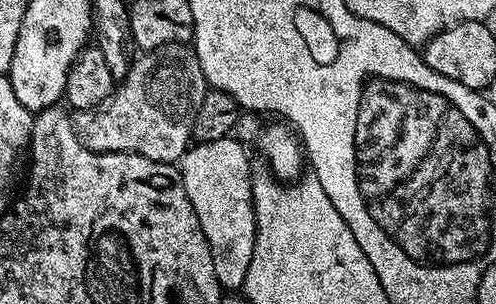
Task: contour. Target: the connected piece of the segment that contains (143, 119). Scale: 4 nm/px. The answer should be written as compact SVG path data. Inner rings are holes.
M170 43L154 47L132 62L126 80L114 88L105 105L74 112L75 134L91 151L126 151L153 161L178 164L192 142L195 111L208 90L209 84L201 69L201 61L195 56L194 46ZM151 87L167 87L167 107L163 104L162 93Z

